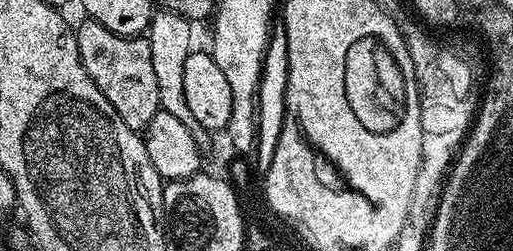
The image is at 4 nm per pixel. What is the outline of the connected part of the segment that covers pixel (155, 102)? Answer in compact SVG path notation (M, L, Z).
M89 18L83 21L82 25L77 25L76 35L80 62L84 70L88 70L88 78L92 78L100 94L104 94L108 102L112 102L124 126L144 130L160 111L160 90L156 86L149 39L142 36L112 34L112 30L100 26L100 22Z

